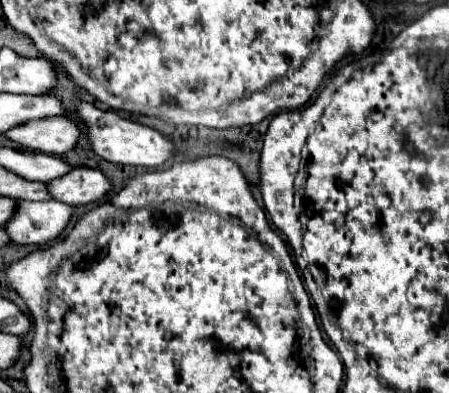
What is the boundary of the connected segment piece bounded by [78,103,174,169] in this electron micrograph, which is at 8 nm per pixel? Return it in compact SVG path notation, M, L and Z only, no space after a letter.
M80 103L78 105L78 117L88 127L88 137L92 143L92 149L96 155L110 163L120 165L140 165L140 167L160 167L174 155L174 143L166 135L162 135L158 129L152 129L144 123L130 121L120 117L116 111L100 111L92 103Z

